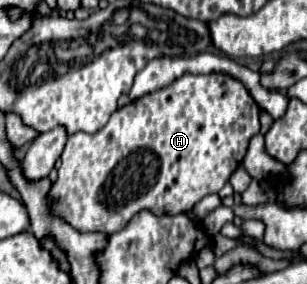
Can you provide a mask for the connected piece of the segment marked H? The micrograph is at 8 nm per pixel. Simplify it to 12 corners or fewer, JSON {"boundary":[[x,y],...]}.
{"boundary":[[186,73],[74,133],[50,189],[78,231],[218,193],[260,131]]}

